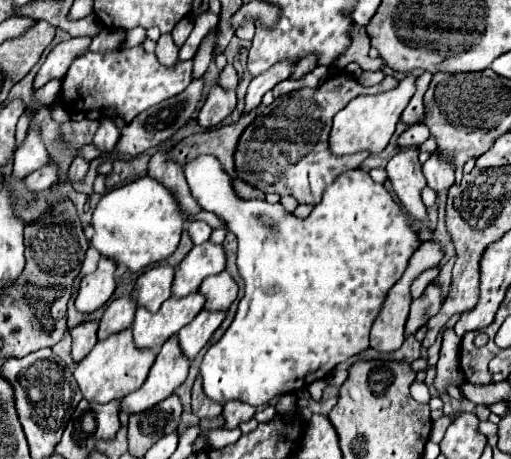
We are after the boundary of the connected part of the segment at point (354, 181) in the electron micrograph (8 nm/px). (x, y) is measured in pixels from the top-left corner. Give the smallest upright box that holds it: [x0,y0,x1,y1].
[184,156,420,406]

